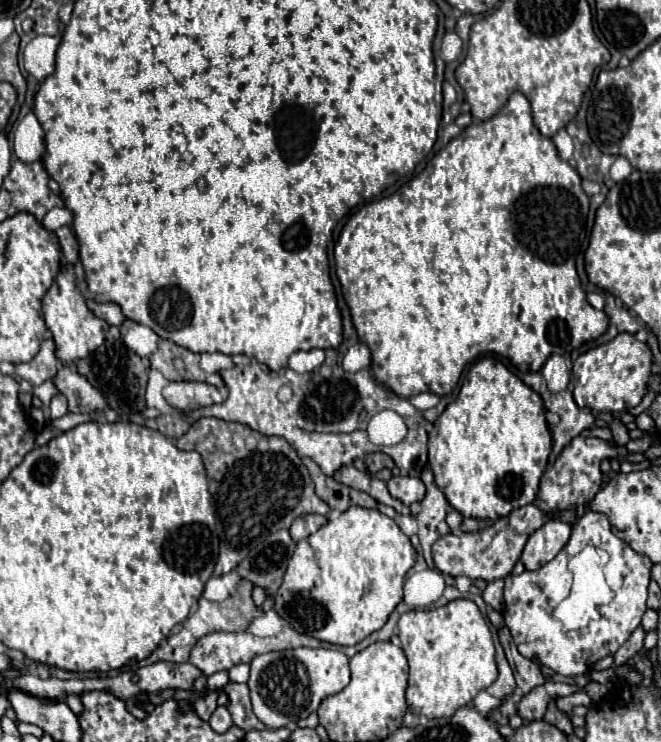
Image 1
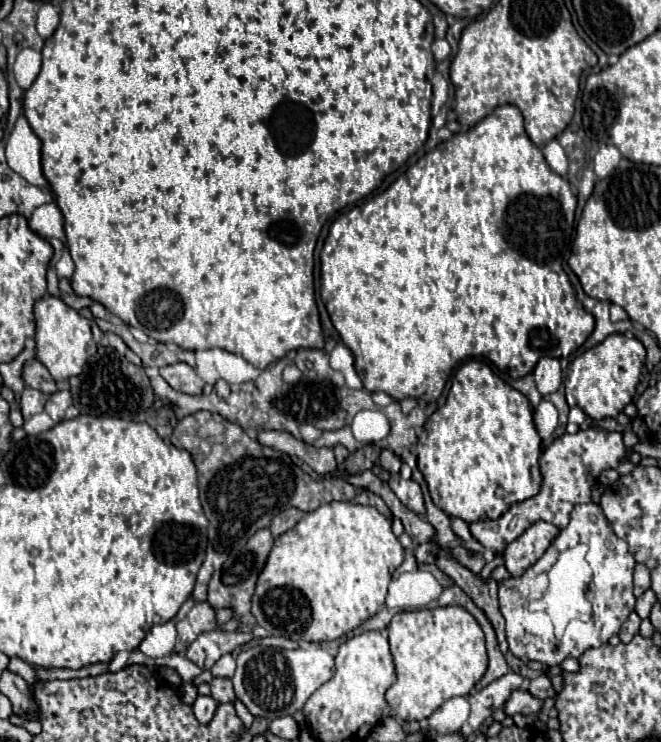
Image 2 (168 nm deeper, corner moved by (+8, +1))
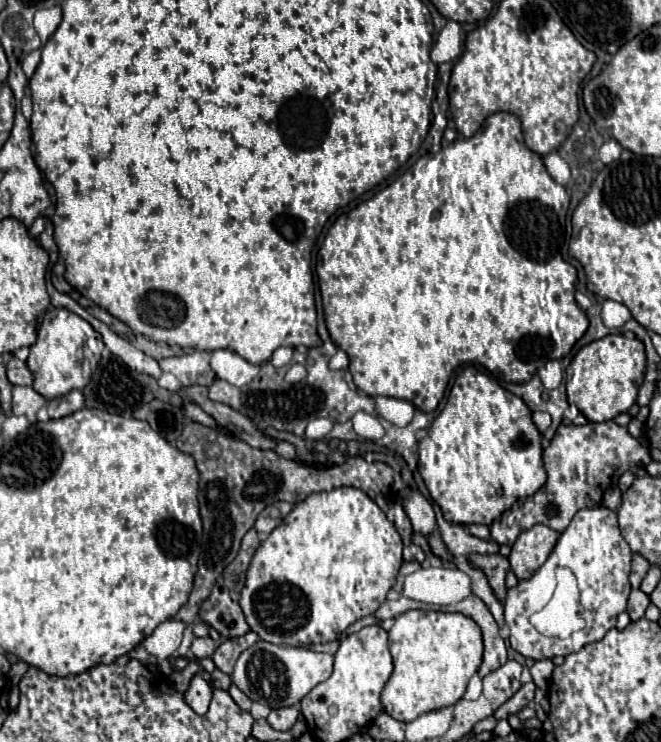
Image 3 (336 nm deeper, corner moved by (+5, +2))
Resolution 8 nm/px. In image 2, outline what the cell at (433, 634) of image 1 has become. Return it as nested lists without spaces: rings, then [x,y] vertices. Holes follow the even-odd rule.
[[[462,606],[398,612],[388,624],[388,632],[398,680],[388,688],[386,700],[402,720],[420,722],[432,716],[446,700],[468,696],[486,674],[488,654],[484,632]]]

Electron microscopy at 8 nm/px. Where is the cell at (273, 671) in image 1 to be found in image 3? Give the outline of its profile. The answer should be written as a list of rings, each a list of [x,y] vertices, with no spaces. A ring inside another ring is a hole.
[[[257,641],[235,663],[231,681],[251,699],[271,709],[297,705],[317,683],[325,681],[333,669],[333,655],[319,653],[311,649],[299,649],[289,645],[273,645],[267,641]]]

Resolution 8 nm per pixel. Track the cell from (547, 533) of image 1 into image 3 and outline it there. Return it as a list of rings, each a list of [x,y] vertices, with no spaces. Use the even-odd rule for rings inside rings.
[[[535,525],[523,531],[511,547],[509,555],[509,563],[517,579],[529,579],[547,561],[557,539],[559,533],[547,525]]]

